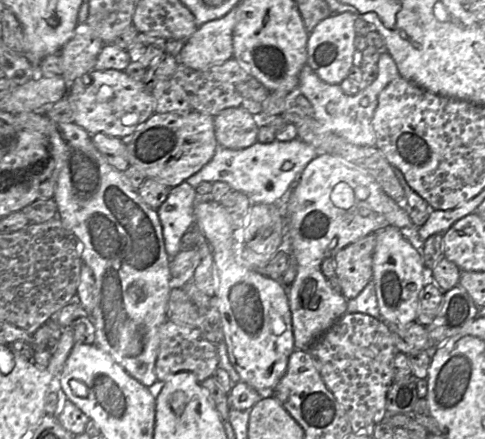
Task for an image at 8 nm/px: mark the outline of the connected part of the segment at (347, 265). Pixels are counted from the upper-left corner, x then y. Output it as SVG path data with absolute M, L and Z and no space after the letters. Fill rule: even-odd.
M376 233L363 236L340 249L335 255L335 275L346 299L356 297L372 279Z

